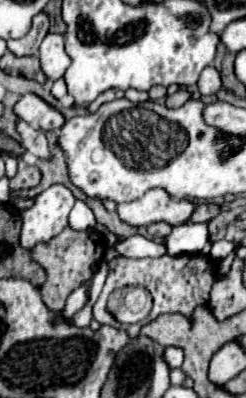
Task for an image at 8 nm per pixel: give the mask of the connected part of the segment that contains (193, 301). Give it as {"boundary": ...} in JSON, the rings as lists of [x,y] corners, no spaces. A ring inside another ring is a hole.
{"boundary":[[[164,254],[160,258],[140,258],[140,260],[126,260],[126,258],[118,258],[112,260],[108,264],[108,278],[106,284],[94,304],[94,318],[100,324],[110,324],[116,328],[124,328],[130,338],[138,338],[140,328],[150,324],[152,320],[156,320],[160,314],[166,312],[180,312],[184,314],[188,320],[192,320],[192,314],[198,306],[206,306],[210,300],[210,288],[216,280],[216,268],[214,262],[210,260],[210,256],[206,254],[182,254],[182,256],[170,256]],[[120,286],[144,286],[152,292],[154,296],[154,308],[150,312],[150,316],[142,322],[142,324],[122,324],[114,318],[114,314],[108,310],[108,296],[120,288]]]}

